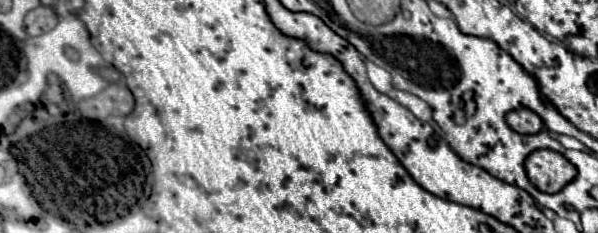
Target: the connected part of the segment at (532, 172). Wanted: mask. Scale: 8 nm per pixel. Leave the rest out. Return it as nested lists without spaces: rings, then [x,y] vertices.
[[[548,149],[534,151],[526,159],[524,167],[526,167],[528,179],[544,193],[562,191],[578,175],[576,167],[562,153],[548,151]]]

